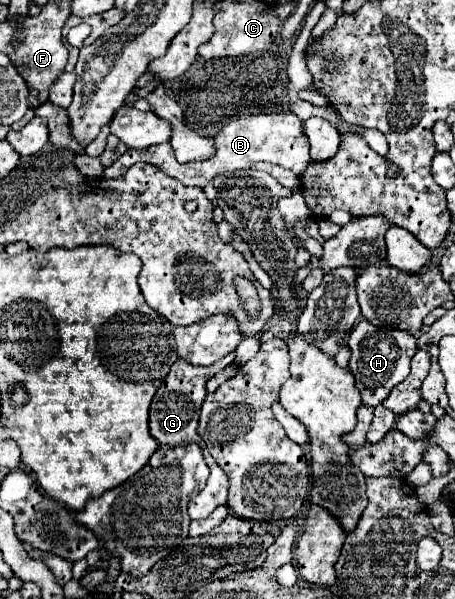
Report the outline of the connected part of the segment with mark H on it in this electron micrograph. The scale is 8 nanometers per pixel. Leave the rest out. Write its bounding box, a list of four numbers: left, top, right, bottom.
[347,319,417,407]

